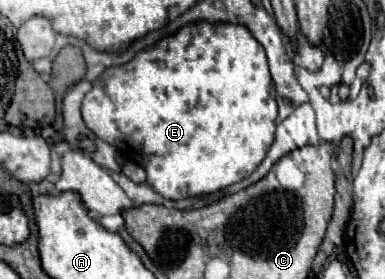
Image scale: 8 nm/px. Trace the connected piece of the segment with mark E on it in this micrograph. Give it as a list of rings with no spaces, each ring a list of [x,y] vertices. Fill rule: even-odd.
[[[198,21],[196,25],[188,25],[188,27],[180,29],[176,35],[162,39],[156,47],[150,47],[150,49],[138,53],[136,59],[132,59],[130,63],[126,63],[122,67],[106,69],[94,81],[92,91],[84,97],[84,103],[82,103],[82,117],[84,117],[86,127],[92,133],[96,133],[96,137],[114,145],[128,161],[142,165],[148,175],[148,185],[158,195],[172,199],[172,201],[198,197],[202,193],[216,193],[216,191],[226,189],[232,183],[238,183],[244,177],[248,177],[248,173],[252,173],[252,169],[256,169],[256,165],[260,165],[260,161],[264,159],[268,145],[272,145],[272,133],[276,129],[276,115],[278,115],[276,91],[274,91],[272,79],[270,79],[268,61],[266,61],[264,49],[260,49],[260,43],[242,25],[204,25],[204,21]]]

